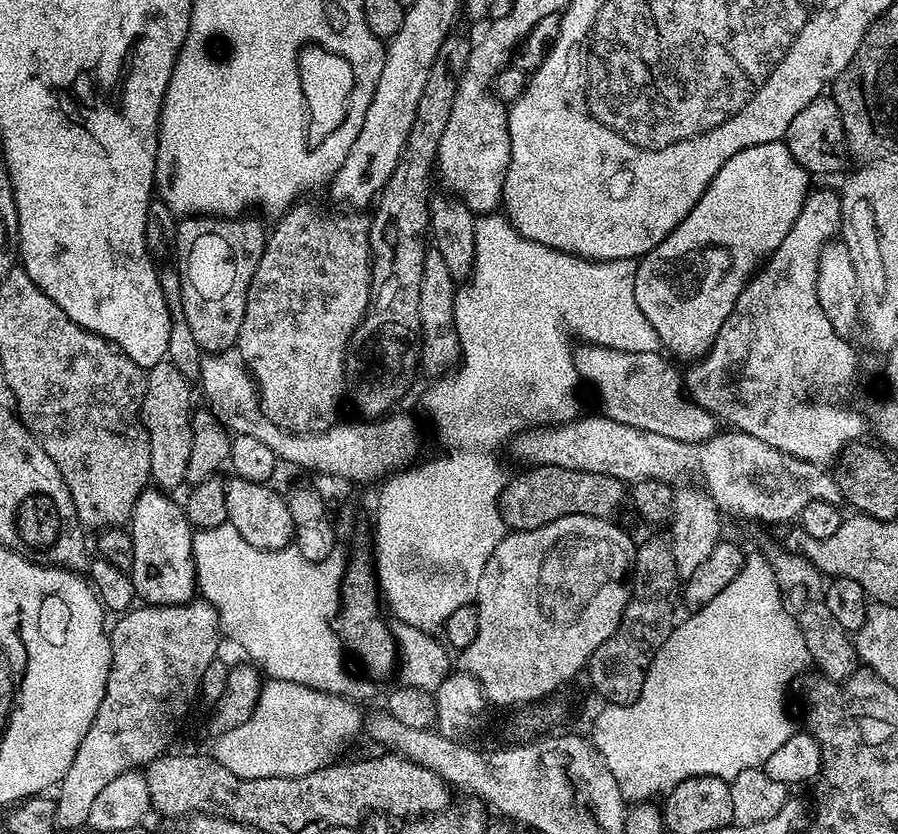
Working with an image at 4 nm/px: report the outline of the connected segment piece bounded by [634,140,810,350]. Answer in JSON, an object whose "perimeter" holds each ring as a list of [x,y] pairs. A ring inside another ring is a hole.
{"perimeter":[[[779,140],[755,144],[734,154],[726,166],[714,174],[694,210],[690,210],[690,214],[686,214],[679,226],[665,240],[658,242],[654,250],[639,257],[636,266],[634,298],[638,298],[638,310],[656,325],[661,341],[700,340],[701,349],[711,346],[718,330],[722,330],[722,322],[726,322],[736,308],[750,277],[774,250],[778,250],[778,246],[782,246],[782,238],[790,234],[790,226],[794,226],[794,218],[798,218],[808,197],[808,180],[810,174],[796,161],[794,154],[790,154],[787,144]],[[660,316],[681,316],[684,324],[680,320],[661,322]]]}

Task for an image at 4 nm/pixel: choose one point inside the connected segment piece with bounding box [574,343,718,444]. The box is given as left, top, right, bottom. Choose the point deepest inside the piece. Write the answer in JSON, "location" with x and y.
{"location":[640,389]}

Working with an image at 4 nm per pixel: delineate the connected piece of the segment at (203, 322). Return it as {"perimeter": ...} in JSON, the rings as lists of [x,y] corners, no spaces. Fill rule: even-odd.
{"perimeter":[[[252,214],[239,218],[189,216],[177,223],[174,267],[182,282],[183,315],[194,330],[194,342],[198,342],[201,353],[228,354],[237,347],[246,294],[265,243],[266,228]]]}

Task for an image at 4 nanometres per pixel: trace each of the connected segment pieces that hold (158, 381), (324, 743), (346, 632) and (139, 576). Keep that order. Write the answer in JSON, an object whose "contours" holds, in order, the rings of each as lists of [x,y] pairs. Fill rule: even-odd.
{"contours":[[[[167,358],[147,369],[146,390],[140,407],[140,418],[150,438],[151,483],[160,490],[172,490],[186,481],[186,462],[190,458],[192,437],[193,385]]],[[[269,679],[261,687],[260,697],[254,706],[254,714],[242,722],[242,726],[234,726],[234,730],[226,730],[226,734],[215,737],[214,755],[230,774],[238,774],[238,778],[294,778],[305,776],[319,768],[327,768],[337,763],[340,747],[348,744],[356,735],[361,735],[365,713],[359,712],[353,701],[332,696],[329,692],[314,690],[298,682]]],[[[358,551],[345,565],[341,584],[340,612],[337,616],[337,632],[345,649],[356,656],[369,679],[379,682],[395,673],[399,661],[399,645],[395,633],[386,624],[378,606],[379,583],[375,575],[371,553]]],[[[145,490],[138,498],[132,511],[130,535],[133,542],[133,562],[130,569],[132,584],[137,597],[145,605],[149,604],[187,604],[197,595],[196,563],[192,557],[192,538],[194,529],[188,523],[188,515],[179,503],[171,500],[171,495],[160,490]]]]}

